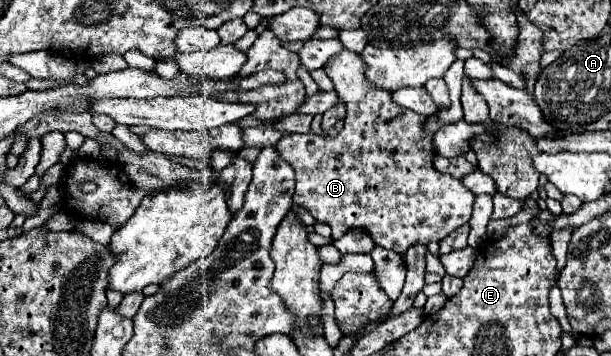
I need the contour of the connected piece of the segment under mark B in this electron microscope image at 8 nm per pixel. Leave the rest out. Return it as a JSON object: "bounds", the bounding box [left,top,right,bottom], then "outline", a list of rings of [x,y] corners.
{"bounds":[275,50,475,254],"outline":[[[343,50],[335,54],[325,64],[325,72],[333,80],[339,98],[345,100],[345,106],[347,106],[345,128],[335,138],[315,136],[313,132],[289,134],[275,144],[281,158],[289,162],[295,170],[297,188],[293,194],[293,202],[307,208],[315,220],[325,224],[329,220],[333,226],[337,226],[337,228],[331,228],[333,240],[341,238],[351,228],[361,228],[375,242],[389,242],[379,246],[395,250],[399,254],[403,254],[413,244],[439,242],[445,236],[449,236],[453,230],[457,230],[459,226],[467,224],[467,220],[471,218],[471,206],[473,206],[475,194],[467,190],[459,180],[447,174],[439,174],[433,168],[432,162],[438,153],[431,138],[421,136],[425,116],[397,106],[391,100],[391,92],[371,86],[365,80],[365,64],[355,52]]]}

